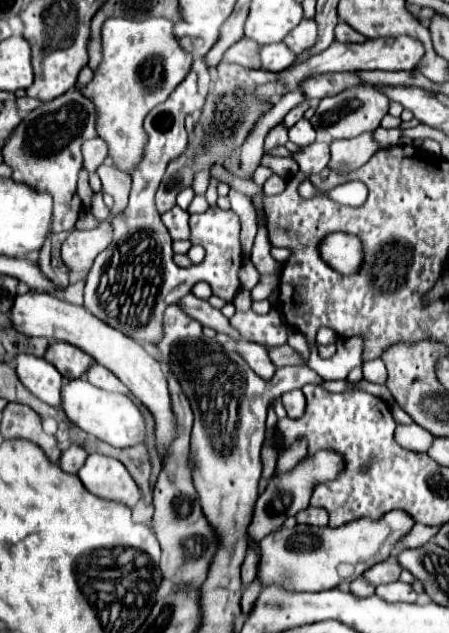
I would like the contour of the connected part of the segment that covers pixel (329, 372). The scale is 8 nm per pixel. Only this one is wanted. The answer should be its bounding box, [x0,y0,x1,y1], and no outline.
[308,337,364,381]

